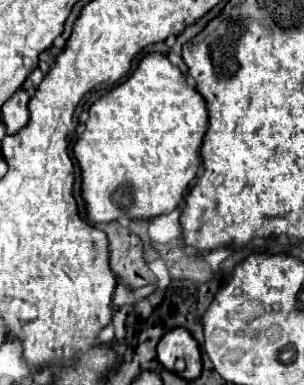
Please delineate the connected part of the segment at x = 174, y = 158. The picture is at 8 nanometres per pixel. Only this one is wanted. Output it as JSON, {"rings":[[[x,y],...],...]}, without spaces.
{"rings":[[[149,53],[141,59],[139,67],[133,71],[133,75],[117,85],[113,91],[105,93],[101,99],[97,99],[91,109],[89,109],[89,119],[85,123],[85,131],[83,135],[77,139],[75,147],[73,147],[73,153],[75,153],[75,159],[79,161],[81,165],[81,175],[83,175],[83,199],[87,203],[87,217],[93,221],[93,223],[113,223],[117,221],[119,217],[129,217],[129,219],[153,219],[157,215],[163,215],[163,213],[171,213],[173,209],[177,209],[185,197],[185,191],[187,187],[191,185],[191,181],[197,177],[197,171],[199,171],[199,147],[203,143],[203,135],[209,127],[209,117],[207,117],[207,107],[205,107],[205,99],[201,99],[201,93],[189,85],[187,77],[181,73],[181,69],[177,65],[173,65],[167,55],[163,53]]]}

